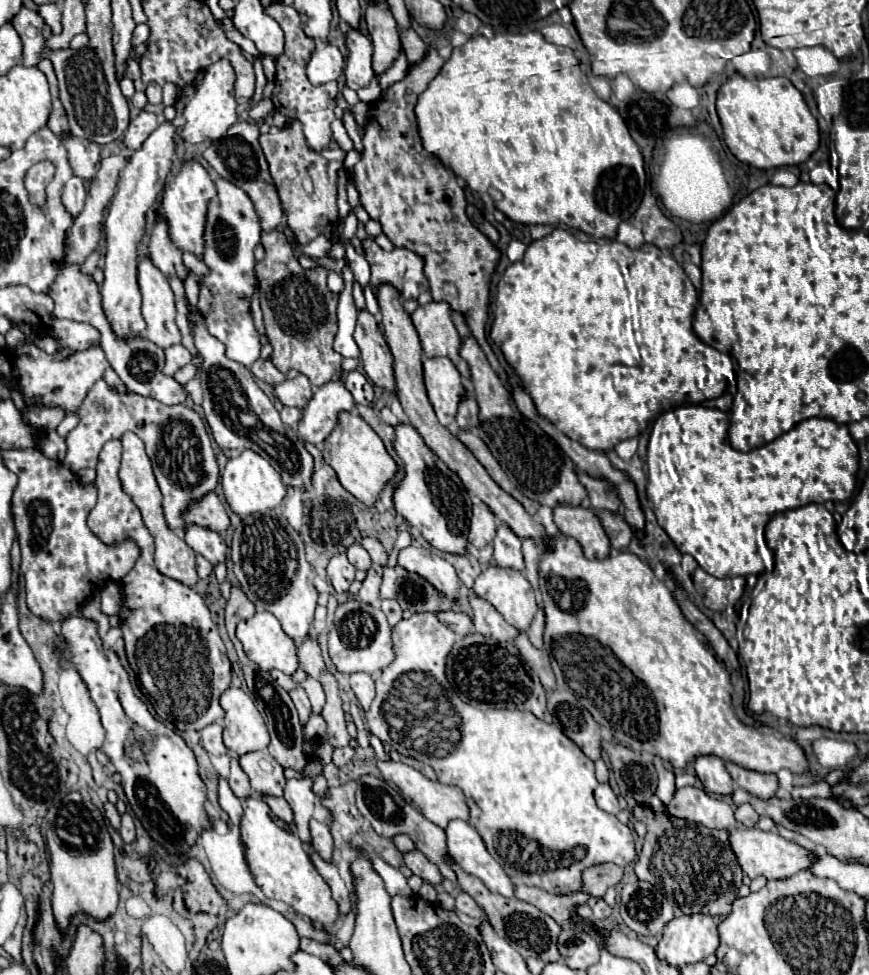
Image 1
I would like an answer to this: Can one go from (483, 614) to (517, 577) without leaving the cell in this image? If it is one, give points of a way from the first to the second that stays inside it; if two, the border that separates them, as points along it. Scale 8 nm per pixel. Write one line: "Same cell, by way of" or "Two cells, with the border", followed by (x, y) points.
Two cells, with the border (471, 593), (489, 602), (489, 605), (494, 606), (508, 624), (515, 626), (519, 631)

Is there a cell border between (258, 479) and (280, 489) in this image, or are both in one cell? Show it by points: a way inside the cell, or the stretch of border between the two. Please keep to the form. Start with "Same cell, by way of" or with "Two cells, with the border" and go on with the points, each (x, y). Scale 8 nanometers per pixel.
Same cell, by way of (266, 493)

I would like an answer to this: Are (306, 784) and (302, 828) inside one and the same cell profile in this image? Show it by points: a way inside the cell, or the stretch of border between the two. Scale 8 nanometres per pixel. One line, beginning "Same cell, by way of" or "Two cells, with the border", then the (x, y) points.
Same cell, by way of (302, 806)

